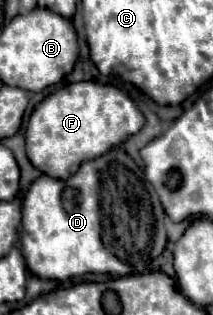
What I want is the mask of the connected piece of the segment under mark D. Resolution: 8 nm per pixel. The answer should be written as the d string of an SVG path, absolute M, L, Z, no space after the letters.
M117 147L93 161L85 161L79 171L67 181L53 179L49 175L41 175L37 181L33 181L23 199L23 225L19 233L21 251L31 273L41 279L55 281L65 281L69 277L85 273L109 273L115 277L123 277L129 273L145 273L151 261L163 253L167 245L167 235L159 197L141 175L143 171L125 153L125 149Z

